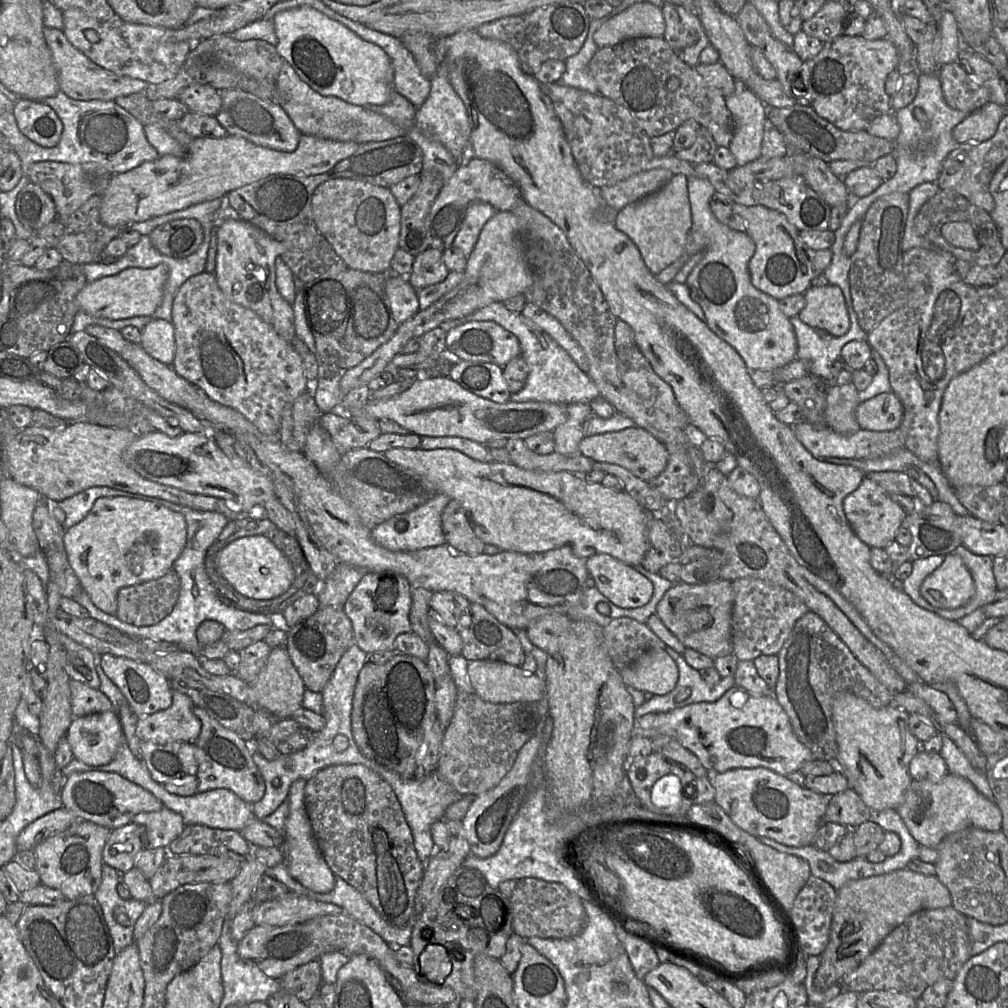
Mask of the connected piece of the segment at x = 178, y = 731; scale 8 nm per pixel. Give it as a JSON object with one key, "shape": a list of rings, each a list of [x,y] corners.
{"shape":[[[173,691],[172,704],[165,710],[140,717],[135,735],[141,742],[167,744],[194,743],[201,731],[201,721],[193,713],[191,699]]]}

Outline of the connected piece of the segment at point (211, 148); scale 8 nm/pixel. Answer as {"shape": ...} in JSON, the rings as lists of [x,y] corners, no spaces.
{"shape":[[[301,134],[299,144],[293,152],[281,152],[255,145],[252,142],[240,136],[226,135],[222,138],[196,138],[191,141],[189,147],[186,150],[186,155],[183,158],[178,158],[172,155],[159,156],[159,158],[157,158],[156,160],[150,162],[144,162],[130,171],[113,175],[108,187],[101,194],[100,219],[101,222],[108,227],[129,227],[129,225],[132,223],[143,222],[157,216],[183,210],[195,204],[199,204],[205,201],[212,201],[217,198],[224,197],[233,190],[236,190],[253,182],[265,179],[272,175],[294,175],[294,176],[307,177],[307,176],[322,174],[331,170],[338,162],[354,154],[358,149],[358,146],[359,144],[354,141],[335,141],[314,135]]]}

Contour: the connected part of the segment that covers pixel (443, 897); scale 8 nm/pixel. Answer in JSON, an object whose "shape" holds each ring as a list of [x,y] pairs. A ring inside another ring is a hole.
{"shape":[[[459,866],[442,886],[439,893],[430,901],[424,911],[417,917],[412,927],[410,946],[413,950],[413,969],[420,981],[433,985],[451,988],[458,998],[474,1001],[477,997],[477,985],[474,977],[474,959],[478,954],[485,954],[500,960],[506,951],[506,943],[513,933],[513,910],[510,900],[498,889],[493,889],[487,882],[483,873],[474,868]],[[431,944],[445,946],[448,950],[452,970],[442,984],[429,982],[421,973],[420,954]]]}

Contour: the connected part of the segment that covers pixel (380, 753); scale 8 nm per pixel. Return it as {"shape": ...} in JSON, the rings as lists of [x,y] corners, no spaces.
{"shape":[[[399,652],[384,664],[368,660],[358,676],[351,715],[352,733],[360,752],[400,777],[413,779],[420,765],[419,750],[433,724],[439,720],[435,692],[435,678],[426,661]]]}

